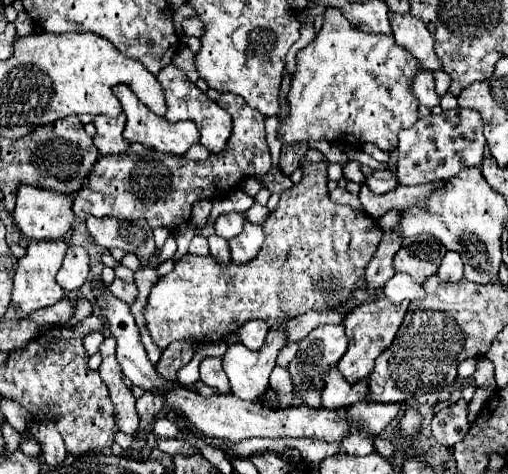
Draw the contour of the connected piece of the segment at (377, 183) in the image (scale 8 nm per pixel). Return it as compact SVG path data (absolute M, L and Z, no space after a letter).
M383 169L383 171L373 171L373 173L367 177L365 185L367 185L373 193L381 195L381 193L389 193L389 191L397 189L397 187L399 187L399 179L395 177L395 171Z

